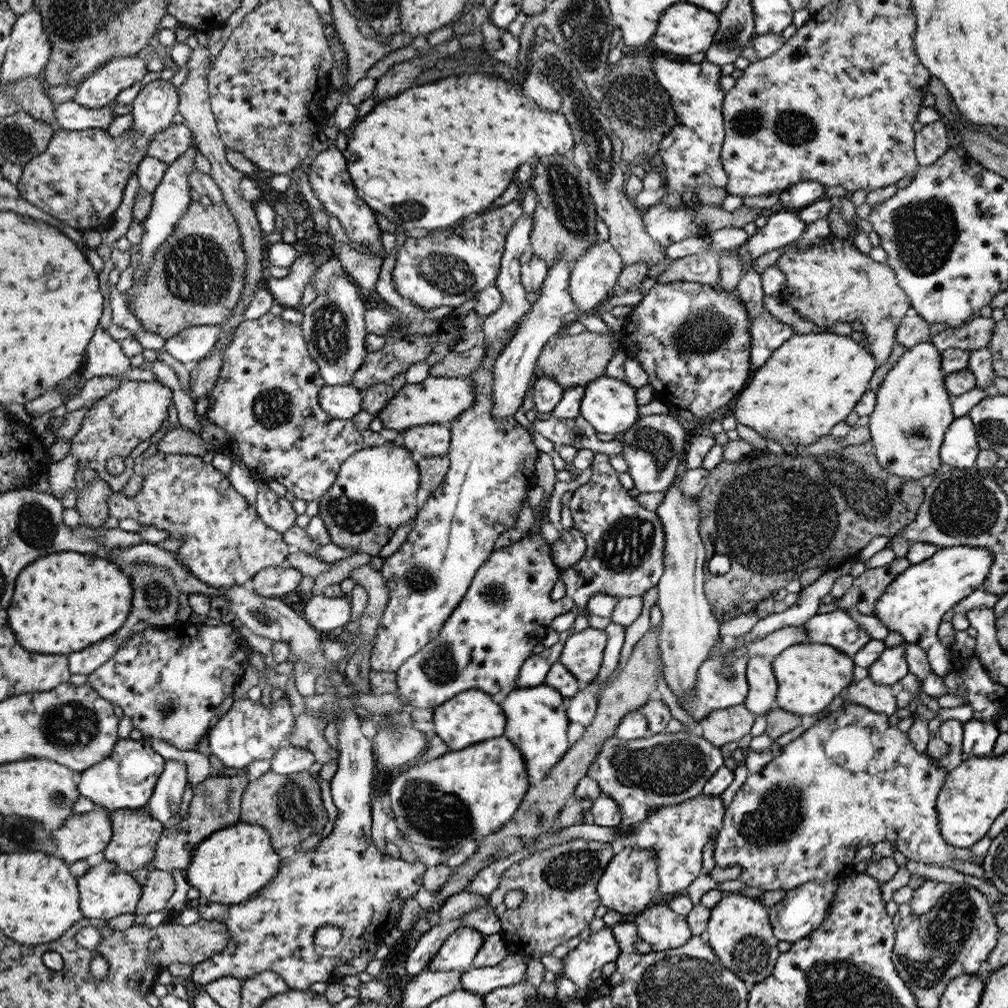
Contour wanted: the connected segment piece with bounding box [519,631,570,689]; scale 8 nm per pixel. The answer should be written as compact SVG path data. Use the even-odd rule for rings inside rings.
M568 631L559 633L558 644L545 648L541 654L532 655L523 664L519 676L519 689L538 687L545 684L550 667L559 662L562 648L564 648L564 639L569 636Z

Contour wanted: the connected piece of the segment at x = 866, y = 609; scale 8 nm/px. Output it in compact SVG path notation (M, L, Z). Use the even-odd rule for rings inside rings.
M904 556L896 557L894 562L877 568L869 568L853 580L853 585L838 598L838 608L846 611L857 608L862 614L872 615L880 595L887 586L910 566L910 561Z

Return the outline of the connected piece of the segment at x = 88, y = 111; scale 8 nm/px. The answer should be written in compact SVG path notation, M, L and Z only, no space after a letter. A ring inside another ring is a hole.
M74 100L56 104L55 113L59 128L64 130L107 129L115 118L112 104L93 109L82 106Z

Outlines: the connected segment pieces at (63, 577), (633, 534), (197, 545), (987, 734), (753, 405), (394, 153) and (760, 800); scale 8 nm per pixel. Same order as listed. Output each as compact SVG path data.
M64 551L43 556L35 562L24 569L24 576L18 576L16 604L7 608L6 624L16 628L16 639L24 649L68 656L122 628L133 607L133 582L130 582L130 575L122 574L108 558Z
M596 453L592 461L592 477L586 484L582 484L571 492L572 498L568 502L574 524L586 537L587 552L582 559L574 566L562 571L559 578L564 582L565 596L570 597L575 606L572 610L578 613L578 608L582 608L582 614L578 615L580 623L585 619L590 609L587 604L591 598L598 593L612 596L640 596L662 580L665 571L666 556L666 536L664 534L664 524L656 511L646 510L636 502L634 492L624 489L618 481L618 472L610 465L609 456Z
M160 452L155 454L153 459L144 460L141 471L144 476L143 487L135 496L128 497L122 491L112 491L112 494L108 499L109 516L114 516L114 518L118 518L119 521L124 520L124 518L133 518L145 526L156 526L156 528L165 530L169 534L166 540L182 540L182 546L180 547L180 552L177 556L186 563L187 568L191 570L191 574L198 578L198 580L201 580L208 586L213 586L214 588L228 588L236 585L244 585L246 580L250 580L254 574L258 574L260 571L266 570L268 567L280 567L287 564L286 557L291 552L291 548L283 538L283 533L278 533L274 529L267 527L262 519L258 517L255 506L252 507L252 505L248 505L244 496L240 495L234 487L232 487L228 480L228 476L218 472L213 464L206 464L202 461L202 457L196 457L192 454L168 454Z
M971 719L963 724L962 750L974 757L989 756L998 735L1000 732L990 722Z
M830 331L794 334L753 372L748 384L739 392L732 414L735 414L737 424L750 426L763 438L772 438L787 448L799 445L808 447L820 437L829 435L838 422L846 420L848 414L855 410L857 400L869 389L868 383L875 370L875 358L871 351L859 345L854 336Z
M464 73L460 74L460 76L442 78L440 82L434 82L434 84L424 84L424 86L418 86L418 88L408 88L400 96L394 96L394 98L388 98L388 100L376 104L372 112L368 112L360 120L354 121L354 126L340 132L335 145L347 160L348 173L352 178L354 188L356 188L356 195L372 211L380 212L382 216L391 220L394 225L402 230L424 228L428 231L434 231L449 227L454 222L458 222L460 218L470 218L470 215L477 216L487 211L488 207L492 205L492 202L508 188L508 184L512 182L512 176L516 174L518 166L524 164L524 162L528 162L532 156L537 156L538 158L548 156L548 154L556 154L556 152L560 152L562 156L571 156L574 151L574 138L570 134L568 123L562 114L556 114L556 112L550 112L540 108L531 97L518 92L514 84L506 82L506 79L500 76L486 76L483 73Z
M837 697L830 703L830 712L828 716L822 716L816 724L808 728L804 734L798 738L791 740L781 751L779 756L768 762L764 768L755 774L747 776L746 782L742 784L740 791L736 792L732 803L728 806L728 816L723 816L723 827L719 830L714 844L713 858L715 864L726 868L729 866L740 866L743 879L749 886L755 886L762 890L793 890L801 884L810 881L826 884L829 880L837 877L845 876L853 872L852 860L856 856L856 852L864 846L873 846L886 840L891 842L895 850L902 852L907 859L923 862L926 864L936 864L939 867L950 867L951 864L968 861L974 863L976 854L972 853L969 848L958 848L951 844L946 844L939 831L938 811L936 810L936 802L940 790L943 789L946 781L946 770L939 767L930 757L922 754L909 739L908 734L904 734L897 726L890 726L889 717L878 712L872 712L866 706L856 706L854 703L845 703Z

